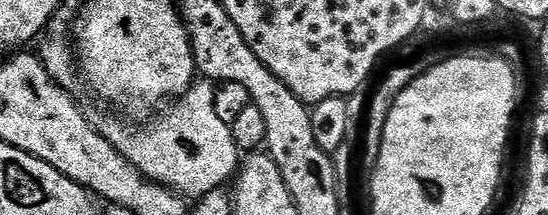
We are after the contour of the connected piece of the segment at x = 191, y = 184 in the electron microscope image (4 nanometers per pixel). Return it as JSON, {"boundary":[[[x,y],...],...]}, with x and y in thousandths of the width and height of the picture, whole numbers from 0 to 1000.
{"boundary":[[[358,377],[349,409],[325,447],[310,484],[312,521],[292,544],[285,572],[276,572],[270,591],[237,591],[232,572],[223,572],[217,553],[203,553],[195,577],[186,577],[184,605],[192,642],[234,740],[250,791],[268,833],[283,851],[292,851],[297,870],[325,898],[328,912],[356,907],[369,916],[380,907],[383,888],[401,884],[409,865],[407,847],[420,837],[425,786],[434,781],[440,753],[440,707],[434,674],[425,656],[422,581],[403,563],[396,544],[396,507],[389,493],[392,405],[378,377]]]}

